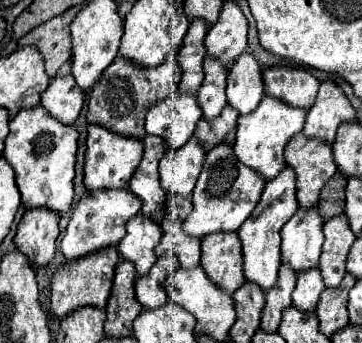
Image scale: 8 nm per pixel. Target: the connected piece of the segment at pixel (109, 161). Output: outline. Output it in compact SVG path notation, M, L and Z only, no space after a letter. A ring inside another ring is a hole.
M101 126L87 128L87 152L85 152L85 188L95 190L125 190L129 178L135 174L143 156L143 144L137 138L117 136Z

